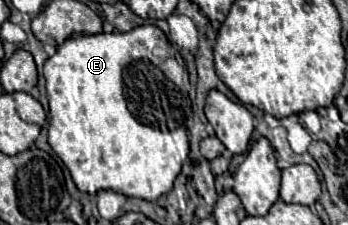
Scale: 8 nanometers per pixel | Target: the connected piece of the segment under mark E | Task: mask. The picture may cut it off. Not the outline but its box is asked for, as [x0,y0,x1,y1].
[43,24,189,200]

